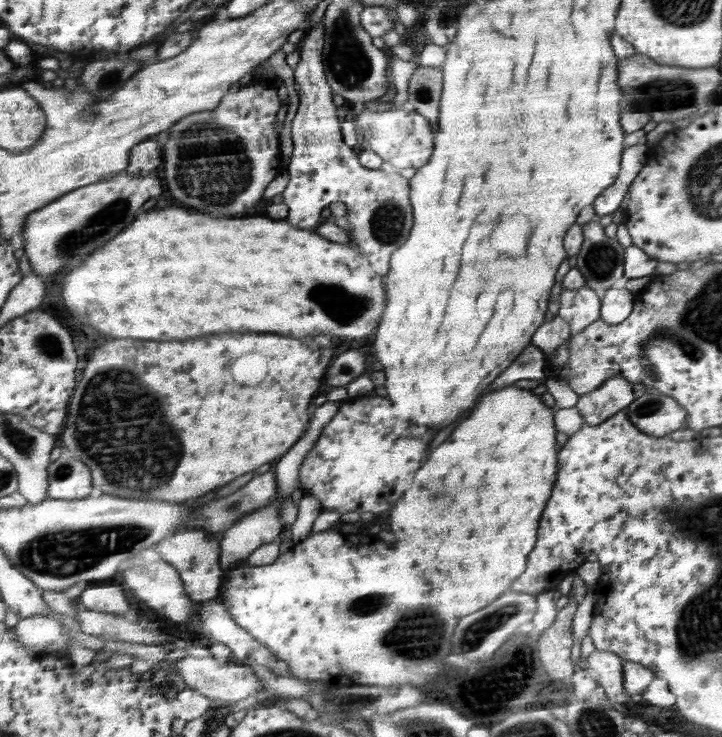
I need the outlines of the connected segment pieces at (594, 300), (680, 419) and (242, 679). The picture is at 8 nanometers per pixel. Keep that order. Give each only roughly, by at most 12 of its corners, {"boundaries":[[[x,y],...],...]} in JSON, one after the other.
{"boundaries":[[[570,260],[560,264],[552,308],[580,335],[600,319],[602,297],[590,287],[563,288]],[[652,388],[625,410],[658,437],[686,428],[690,416],[675,398]],[[213,654],[171,665],[210,698],[256,696],[266,684],[250,666],[222,664]]]}

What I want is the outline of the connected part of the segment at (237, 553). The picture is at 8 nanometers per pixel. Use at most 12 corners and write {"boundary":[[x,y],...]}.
{"boundary":[[281,506],[240,519],[221,541],[230,572],[282,532]]}

